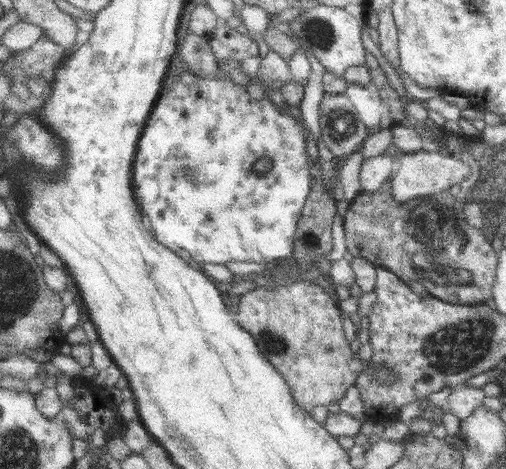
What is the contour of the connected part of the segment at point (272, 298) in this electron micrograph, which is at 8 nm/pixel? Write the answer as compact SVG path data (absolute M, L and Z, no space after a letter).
M292 280L286 286L258 286L241 296L238 321L246 330L257 338L261 349L266 349L266 357L274 361L274 365L282 372L282 377L289 383L294 401L300 407L313 408L316 405L325 405L339 401L344 397L346 390L354 386L362 372L370 370L377 384L393 384L395 375L383 363L371 365L371 361L360 360L359 355L354 355L350 342L344 337L340 311L334 299L328 295L328 285L325 281Z

